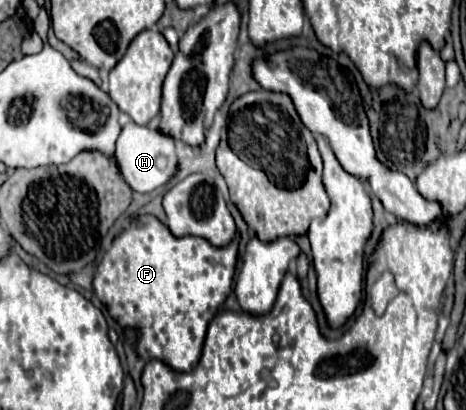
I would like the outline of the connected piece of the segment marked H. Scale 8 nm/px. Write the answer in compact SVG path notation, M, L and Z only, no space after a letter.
M128 123L118 141L116 141L116 163L124 177L124 181L138 193L150 193L162 185L174 175L176 171L176 151L174 151L174 139L162 137L158 129L146 129L136 123Z

